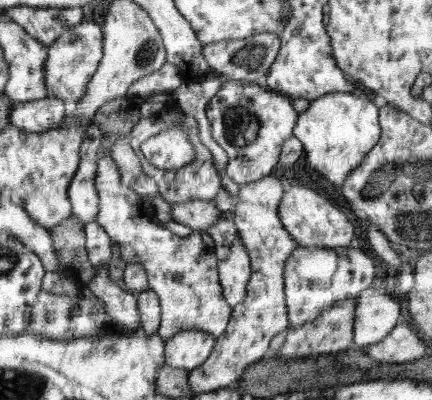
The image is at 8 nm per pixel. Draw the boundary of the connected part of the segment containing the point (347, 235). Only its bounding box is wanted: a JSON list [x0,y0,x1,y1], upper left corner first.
[279,185,359,249]

